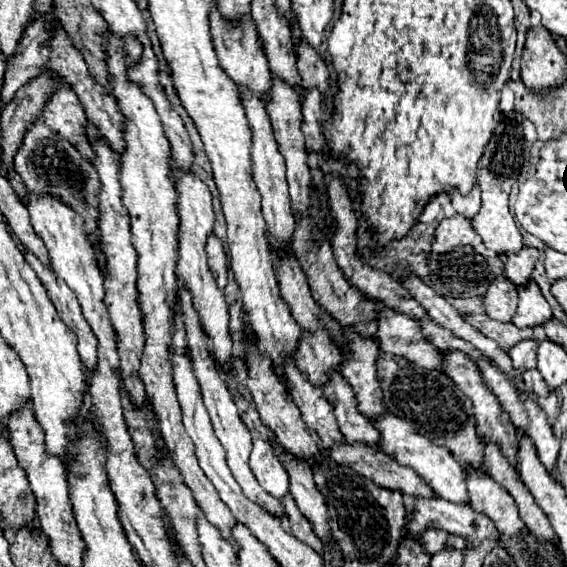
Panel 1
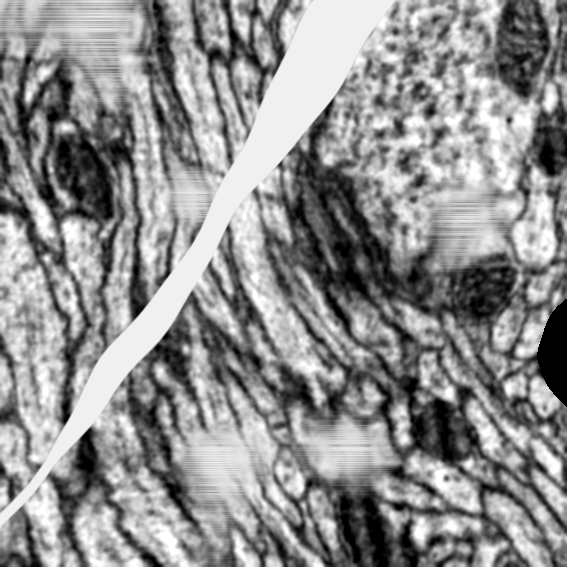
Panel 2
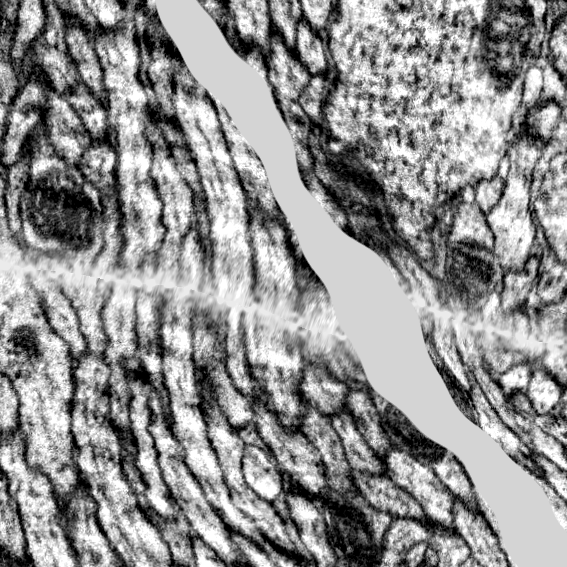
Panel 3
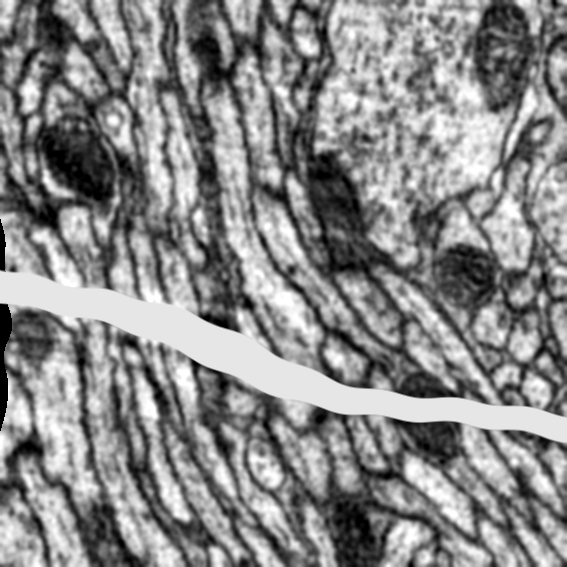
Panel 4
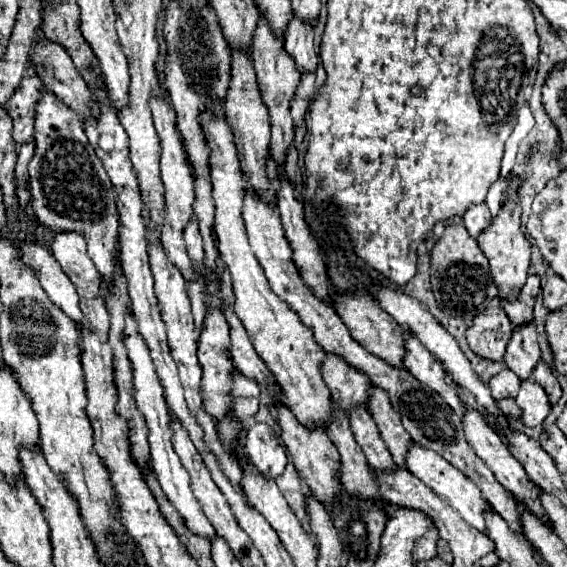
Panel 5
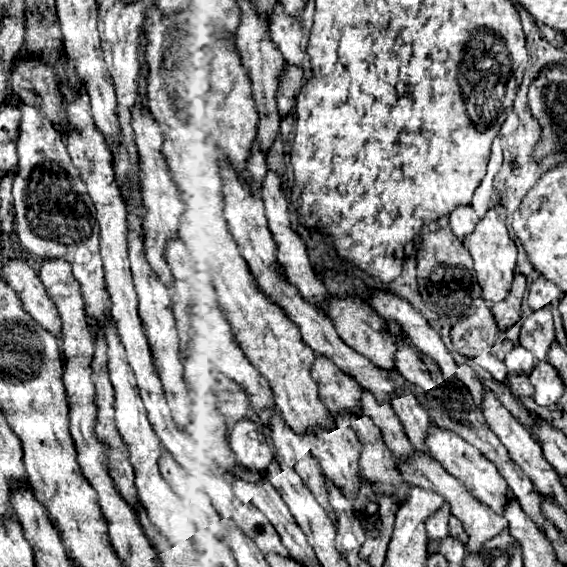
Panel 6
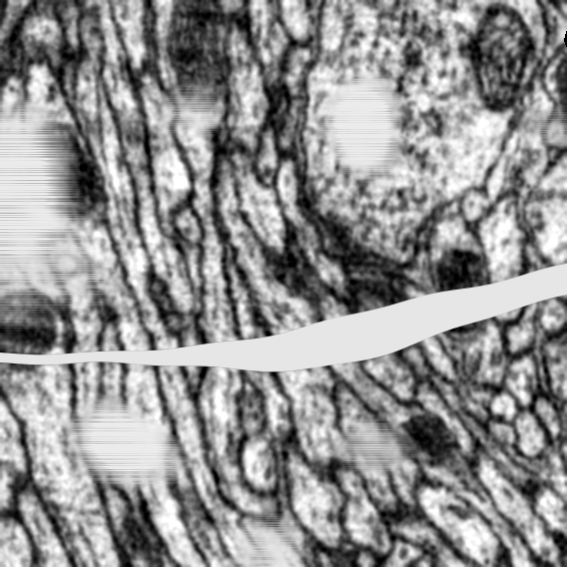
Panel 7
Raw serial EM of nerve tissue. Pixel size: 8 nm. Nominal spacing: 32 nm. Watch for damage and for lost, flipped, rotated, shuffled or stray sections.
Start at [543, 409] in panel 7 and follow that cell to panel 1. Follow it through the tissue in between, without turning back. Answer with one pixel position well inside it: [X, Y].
[555, 329]

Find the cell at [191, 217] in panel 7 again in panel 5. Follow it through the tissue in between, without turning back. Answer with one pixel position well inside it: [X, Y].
[195, 245]

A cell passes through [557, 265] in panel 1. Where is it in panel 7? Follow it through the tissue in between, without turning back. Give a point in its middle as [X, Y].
[555, 315]

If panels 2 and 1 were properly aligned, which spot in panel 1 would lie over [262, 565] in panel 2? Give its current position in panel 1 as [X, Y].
[240, 566]

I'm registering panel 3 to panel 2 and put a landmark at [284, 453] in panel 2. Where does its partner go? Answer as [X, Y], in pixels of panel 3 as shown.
[252, 453]

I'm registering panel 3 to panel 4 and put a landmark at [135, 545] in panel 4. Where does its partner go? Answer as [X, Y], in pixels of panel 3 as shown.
[118, 540]

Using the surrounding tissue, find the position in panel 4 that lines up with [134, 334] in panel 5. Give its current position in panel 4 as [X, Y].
[131, 348]

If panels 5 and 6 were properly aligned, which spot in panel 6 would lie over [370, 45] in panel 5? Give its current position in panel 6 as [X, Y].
[357, 43]

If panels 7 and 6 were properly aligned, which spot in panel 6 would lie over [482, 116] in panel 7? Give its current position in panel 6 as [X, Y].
[466, 139]

